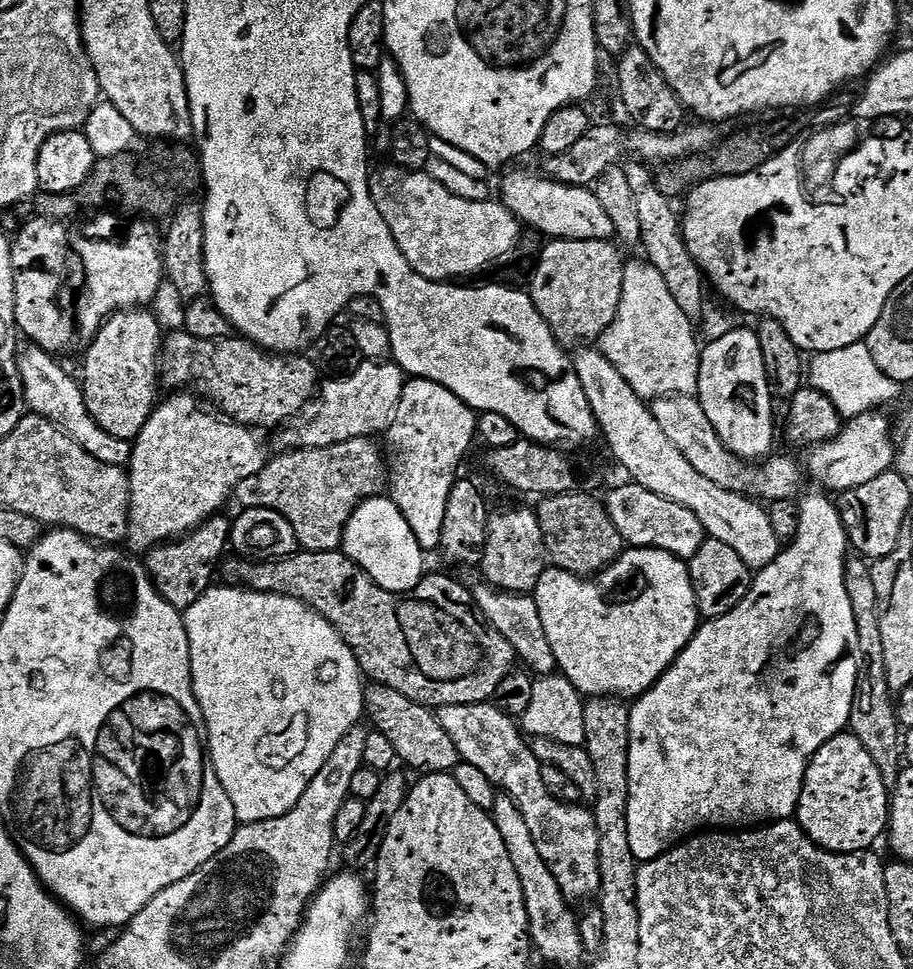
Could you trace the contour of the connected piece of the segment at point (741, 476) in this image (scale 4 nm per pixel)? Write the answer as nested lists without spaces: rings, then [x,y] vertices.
[[[669,395],[667,398],[653,399],[650,407],[658,426],[662,428],[662,434],[666,434],[666,438],[686,458],[686,462],[690,462],[690,466],[694,466],[694,470],[702,474],[702,478],[710,478],[710,482],[726,490],[747,494],[761,501],[788,500],[795,494],[796,487],[800,484],[800,472],[794,461],[773,455],[761,463],[765,463],[761,468],[752,468],[756,466],[741,460],[724,447],[724,443],[709,426],[699,399],[691,395]]]

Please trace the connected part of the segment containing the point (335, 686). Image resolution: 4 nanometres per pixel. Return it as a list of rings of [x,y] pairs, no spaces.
[[[239,586],[216,587],[209,587],[208,591],[203,592],[198,602],[194,602],[194,606],[190,606],[182,616],[184,629],[188,635],[188,665],[192,671],[190,696],[193,701],[196,699],[196,704],[200,707],[200,716],[204,719],[202,728],[206,733],[206,756],[210,761],[211,775],[226,794],[233,816],[241,825],[266,822],[270,818],[278,818],[286,814],[296,805],[302,798],[306,786],[310,786],[314,774],[318,774],[318,770],[326,766],[326,758],[334,754],[338,742],[342,742],[344,735],[361,723],[360,716],[362,720],[365,715],[366,684],[362,679],[360,663],[356,660],[348,643],[305,604],[285,596],[249,592]]]

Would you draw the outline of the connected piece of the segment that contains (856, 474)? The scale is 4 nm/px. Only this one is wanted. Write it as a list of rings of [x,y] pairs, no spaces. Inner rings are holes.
[[[867,412],[861,416],[851,417],[833,440],[815,445],[808,452],[808,472],[822,487],[833,488],[833,493],[839,494],[851,488],[866,486],[866,482],[874,482],[874,478],[878,478],[893,467],[894,444],[893,441],[888,441],[888,420],[880,415],[884,414]]]

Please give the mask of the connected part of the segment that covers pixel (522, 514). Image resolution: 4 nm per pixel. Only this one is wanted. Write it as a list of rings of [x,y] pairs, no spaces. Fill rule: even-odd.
[[[504,508],[501,512],[493,511],[488,517],[488,537],[484,543],[483,578],[492,588],[501,593],[532,594],[539,576],[546,569],[542,530],[539,529],[537,513],[528,508]]]

